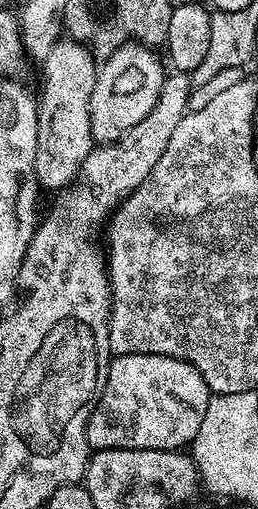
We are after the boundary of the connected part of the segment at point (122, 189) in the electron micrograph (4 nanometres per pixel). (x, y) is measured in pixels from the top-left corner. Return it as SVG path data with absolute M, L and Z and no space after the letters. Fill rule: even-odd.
M185 73L166 74L159 97L155 101L155 109L139 121L123 137L114 143L103 143L94 146L89 156L82 161L80 172L75 182L56 192L57 200L53 203L53 212L49 220L42 222L31 237L31 245L27 249L25 259L19 269L19 283L26 287L29 279L43 275L49 265L57 263L71 263L71 277L77 283L91 283L95 285L95 295L111 297L109 293L109 276L107 274L107 259L99 248L93 244L93 223L104 224L110 218L111 212L117 204L124 201L138 185L149 176L155 161L167 149L167 141L171 141L171 133L179 121L190 110L189 79Z

